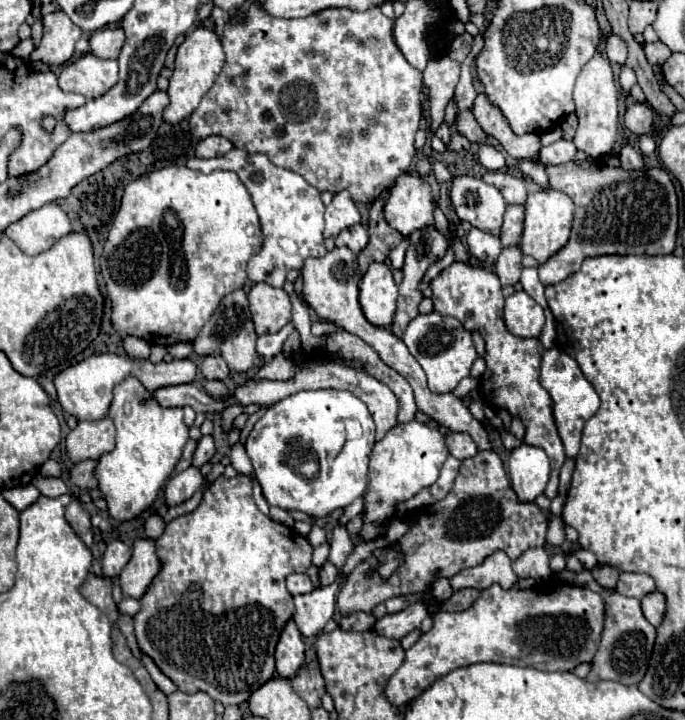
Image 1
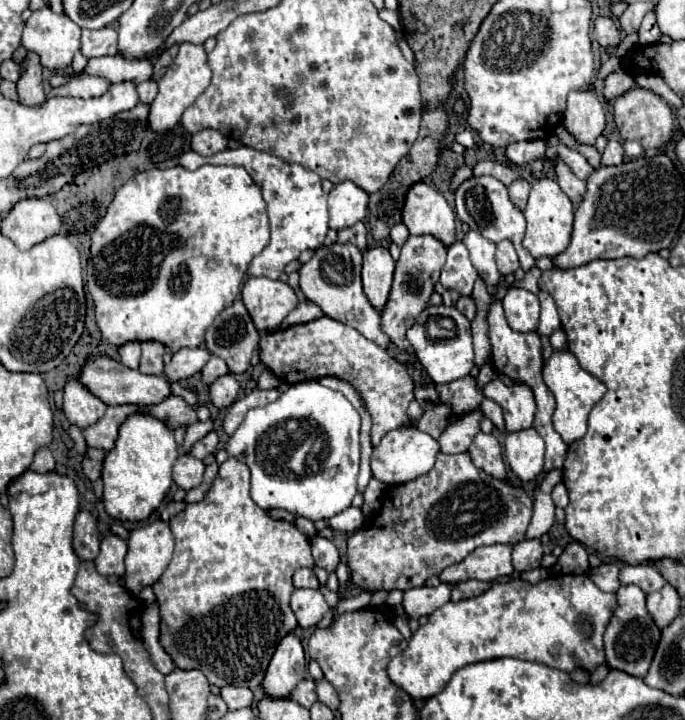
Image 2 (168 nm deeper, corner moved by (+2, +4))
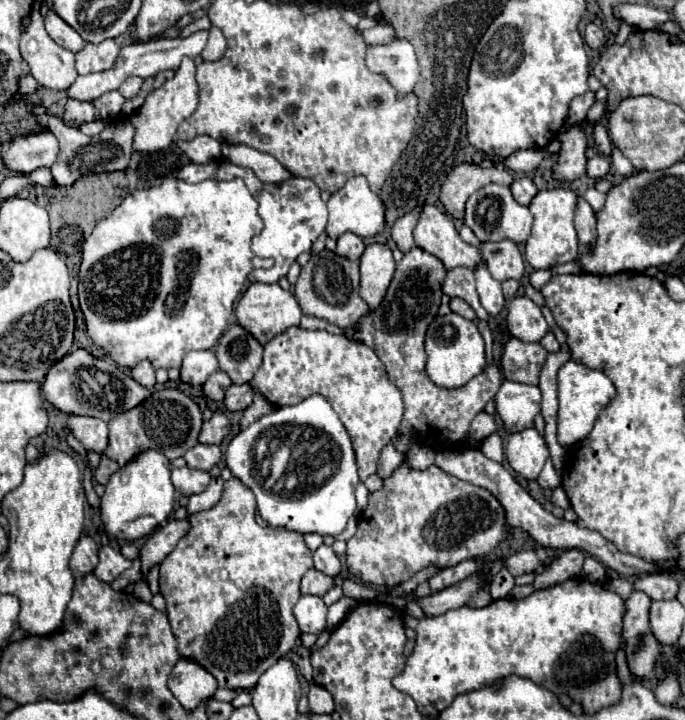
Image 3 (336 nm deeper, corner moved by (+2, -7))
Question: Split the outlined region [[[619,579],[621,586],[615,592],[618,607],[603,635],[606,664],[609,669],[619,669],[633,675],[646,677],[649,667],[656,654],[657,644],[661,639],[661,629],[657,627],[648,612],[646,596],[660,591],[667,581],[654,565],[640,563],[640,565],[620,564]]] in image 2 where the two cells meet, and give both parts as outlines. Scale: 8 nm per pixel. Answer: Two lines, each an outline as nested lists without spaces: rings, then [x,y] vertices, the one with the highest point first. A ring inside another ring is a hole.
[[[640,563],[640,565],[620,564],[619,573],[620,584],[638,585],[646,594],[660,591],[667,581],[654,565]]]
[[[623,585],[615,592],[618,607],[603,635],[606,664],[609,669],[619,669],[633,675],[646,677],[661,639],[661,629],[657,627],[648,612],[647,594],[638,585]]]

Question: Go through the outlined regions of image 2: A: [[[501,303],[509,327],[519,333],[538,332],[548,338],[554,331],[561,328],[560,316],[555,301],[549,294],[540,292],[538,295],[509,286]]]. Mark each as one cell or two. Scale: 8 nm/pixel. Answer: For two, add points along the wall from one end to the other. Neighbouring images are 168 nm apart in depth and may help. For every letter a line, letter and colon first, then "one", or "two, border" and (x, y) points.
A: two, border (537, 295), (540, 306), (537, 331)

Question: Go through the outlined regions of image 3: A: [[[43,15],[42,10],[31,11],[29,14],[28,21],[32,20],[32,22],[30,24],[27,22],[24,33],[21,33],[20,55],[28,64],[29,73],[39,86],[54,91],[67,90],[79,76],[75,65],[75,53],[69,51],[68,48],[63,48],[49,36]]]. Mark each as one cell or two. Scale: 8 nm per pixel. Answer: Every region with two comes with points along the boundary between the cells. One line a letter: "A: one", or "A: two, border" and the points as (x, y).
A: one

